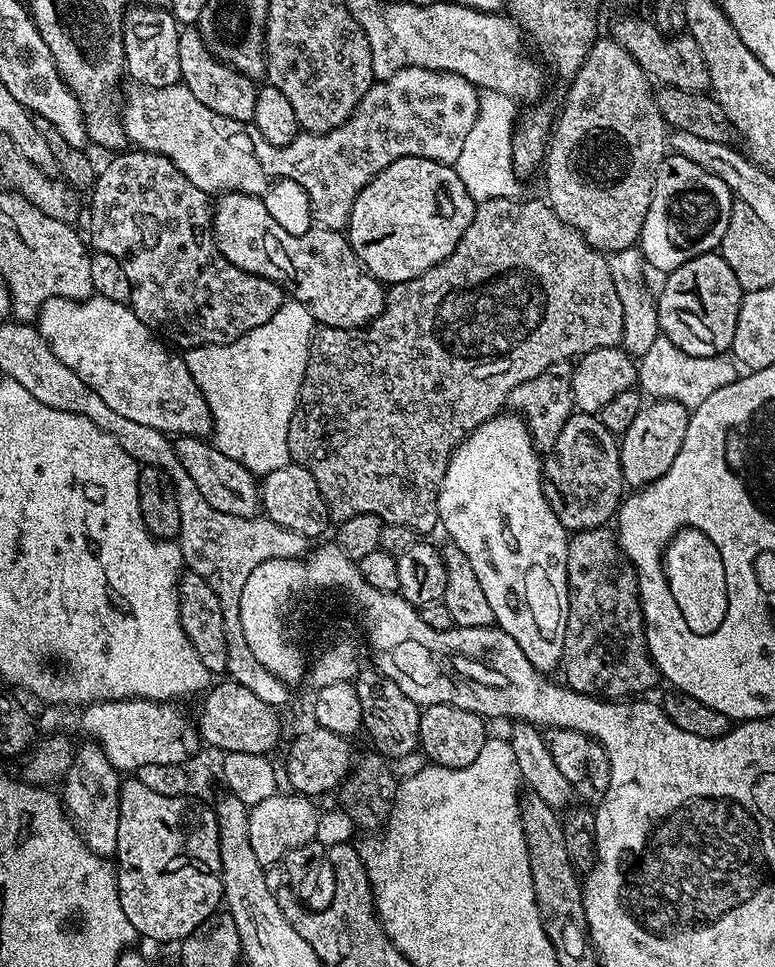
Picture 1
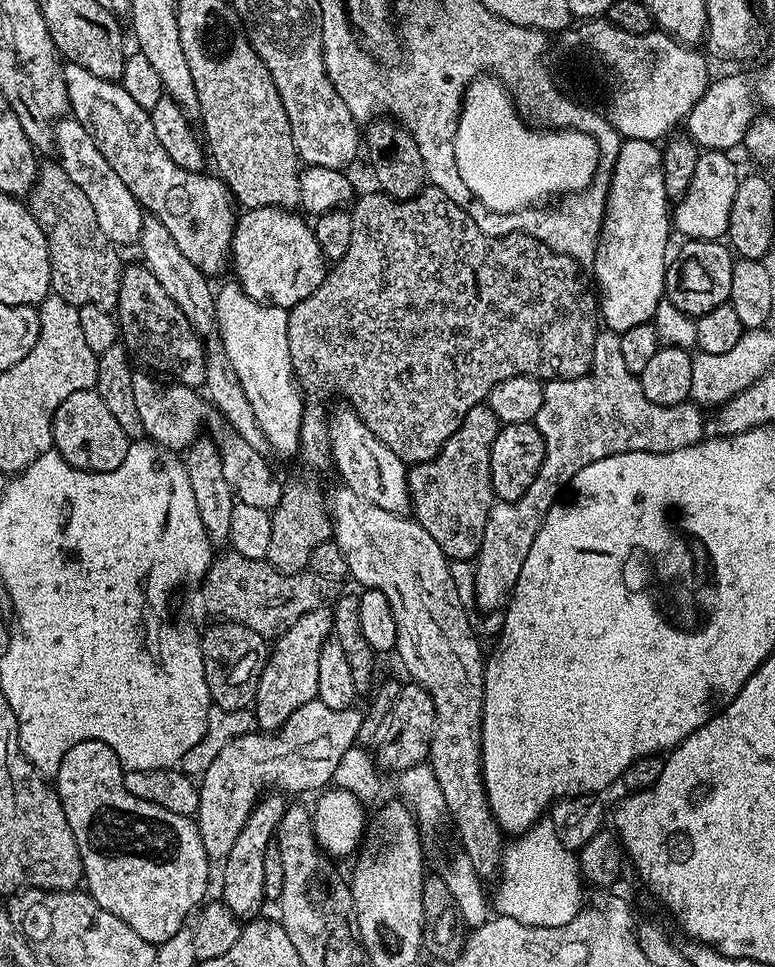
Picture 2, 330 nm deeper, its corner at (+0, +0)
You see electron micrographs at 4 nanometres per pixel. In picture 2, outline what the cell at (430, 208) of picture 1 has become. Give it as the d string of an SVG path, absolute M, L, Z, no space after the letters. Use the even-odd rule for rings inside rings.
M249 208L241 211L236 217L236 229L232 238L230 253L231 271L236 271L235 283L251 300L259 304L272 304L276 308L290 309L302 298L310 298L318 286L322 286L326 275L326 261L318 246L315 231L303 220L303 215L283 208Z

